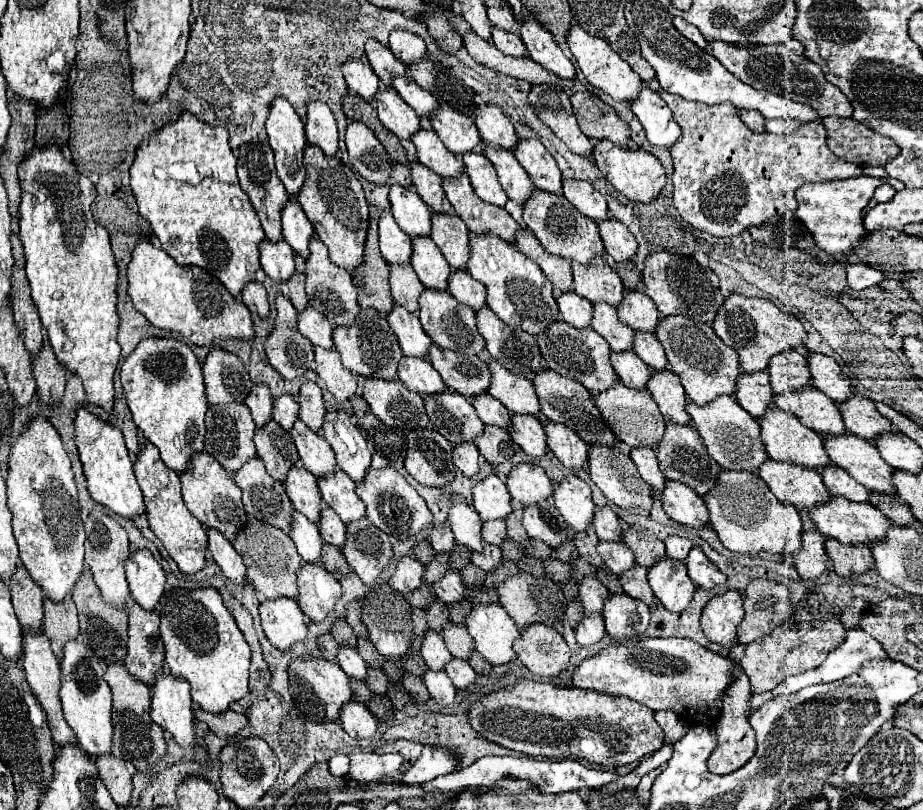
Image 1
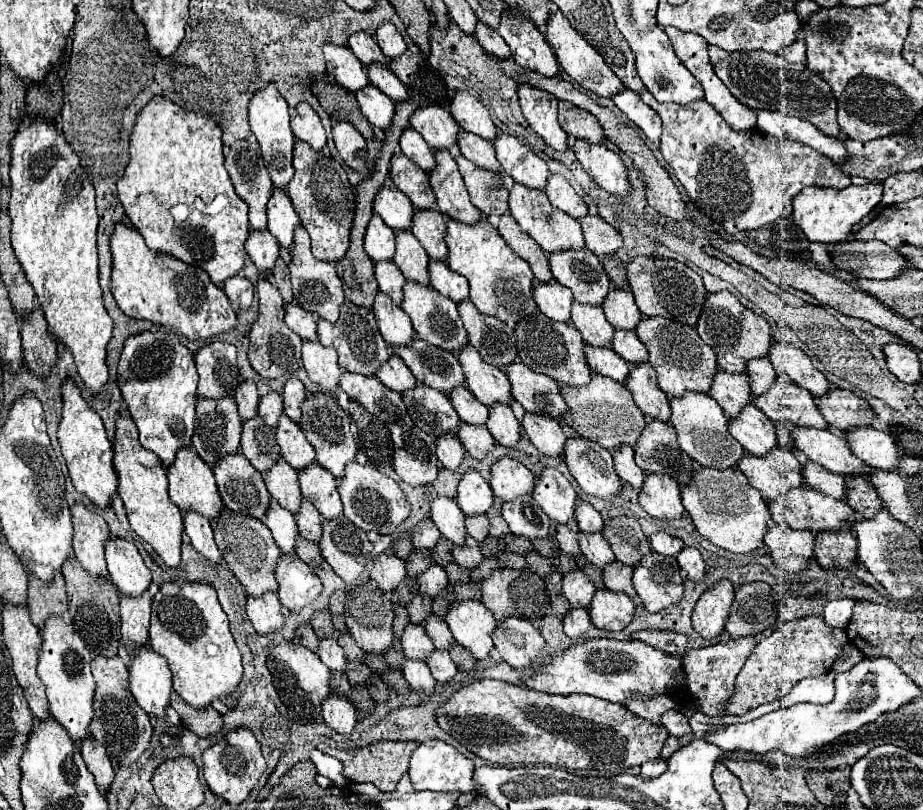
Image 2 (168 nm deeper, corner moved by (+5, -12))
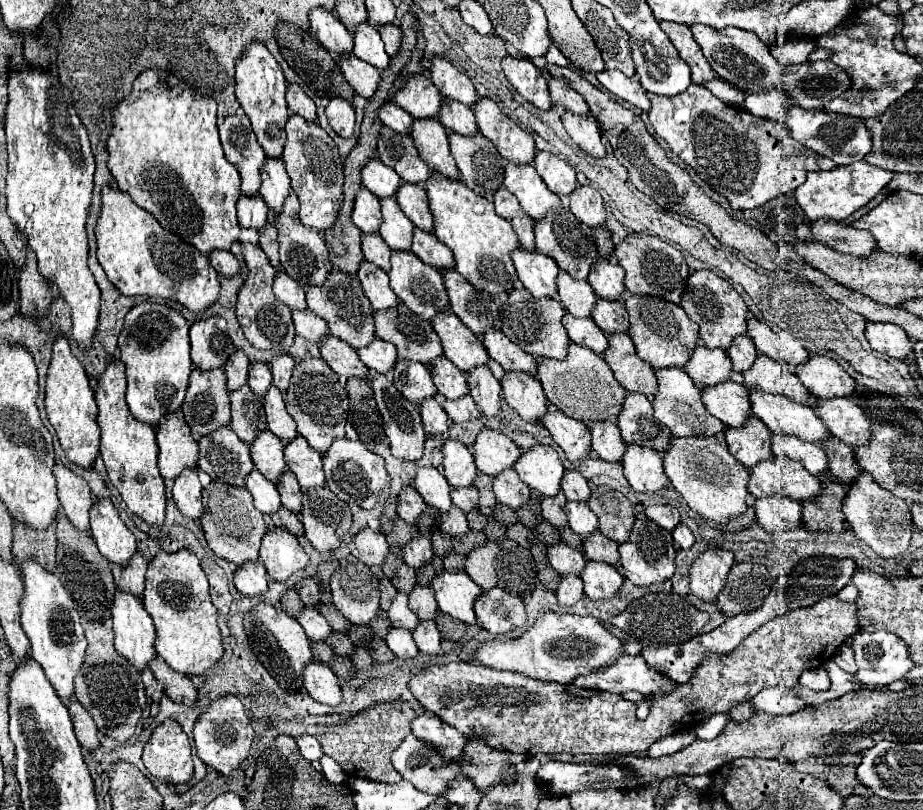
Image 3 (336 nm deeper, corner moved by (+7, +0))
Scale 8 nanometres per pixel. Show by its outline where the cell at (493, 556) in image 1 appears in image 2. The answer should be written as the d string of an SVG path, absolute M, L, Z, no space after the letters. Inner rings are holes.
M467 534L467 536L465 536L465 544L453 548L453 558L455 558L455 562L457 562L459 566L463 566L463 568L475 568L475 566L483 560L479 542L477 542L473 536Z

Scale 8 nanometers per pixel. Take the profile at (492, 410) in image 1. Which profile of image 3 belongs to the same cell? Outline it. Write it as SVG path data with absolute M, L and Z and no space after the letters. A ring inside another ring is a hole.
M439 358L429 366L429 372L433 376L433 382L437 384L439 394L443 394L449 400L459 400L459 396L469 394L469 384L465 374L453 366L447 358Z

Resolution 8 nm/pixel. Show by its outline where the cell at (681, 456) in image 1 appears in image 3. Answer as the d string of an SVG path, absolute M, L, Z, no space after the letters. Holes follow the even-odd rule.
M627 394L617 426L627 444L649 446L661 454L671 446L673 436L669 428L655 420L653 404L643 394Z

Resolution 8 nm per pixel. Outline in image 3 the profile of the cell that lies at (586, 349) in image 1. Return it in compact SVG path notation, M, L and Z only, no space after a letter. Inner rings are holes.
M513 290L507 298L507 304L501 310L501 330L503 334L513 340L521 350L531 354L537 360L543 358L557 358L563 360L565 352L569 348L569 334L565 332L565 326L561 324L561 318L567 314L567 310L553 298L533 298L527 290Z

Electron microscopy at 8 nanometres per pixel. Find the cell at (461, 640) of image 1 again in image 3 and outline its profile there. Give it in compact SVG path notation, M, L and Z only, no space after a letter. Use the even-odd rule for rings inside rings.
M425 586L413 588L413 592L409 594L409 606L417 614L419 620L435 620L437 612L439 612L433 590L425 588Z

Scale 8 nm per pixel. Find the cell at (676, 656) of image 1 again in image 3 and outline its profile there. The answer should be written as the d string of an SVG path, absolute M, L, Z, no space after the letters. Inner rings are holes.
M553 612L541 614L533 628L517 640L495 640L475 650L475 658L485 666L491 666L495 670L519 672L535 680L559 684L569 684L577 676L599 672L601 668L617 662L617 658L621 658L623 654L625 642L615 632L607 630L597 618Z

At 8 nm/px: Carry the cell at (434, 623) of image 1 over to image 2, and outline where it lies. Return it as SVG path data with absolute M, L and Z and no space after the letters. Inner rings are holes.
M415 594L411 604L405 606L409 610L409 620L413 620L413 624L423 624L423 620L431 614L431 598L425 598L421 594Z

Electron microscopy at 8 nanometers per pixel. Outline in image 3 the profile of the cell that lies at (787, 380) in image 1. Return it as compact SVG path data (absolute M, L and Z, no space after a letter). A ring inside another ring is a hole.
M737 336L733 346L727 350L731 362L733 362L733 372L745 372L749 370L749 366L753 366L753 360L757 360L759 352L753 344L753 340L749 340L747 336Z

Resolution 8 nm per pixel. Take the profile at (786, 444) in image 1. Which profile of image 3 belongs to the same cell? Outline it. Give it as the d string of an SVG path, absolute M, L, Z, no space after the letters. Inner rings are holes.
M723 382L715 388L703 388L703 404L719 418L725 426L741 426L747 424L747 420L753 416L749 408L749 392L743 384L737 382Z

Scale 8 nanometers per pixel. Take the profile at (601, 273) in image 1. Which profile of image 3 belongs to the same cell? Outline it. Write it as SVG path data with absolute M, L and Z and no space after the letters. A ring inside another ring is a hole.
M553 210L541 222L535 222L535 244L537 252L551 256L561 270L565 270L575 280L587 280L589 270L597 264L597 248L593 242L593 230L577 222L577 218L567 210Z

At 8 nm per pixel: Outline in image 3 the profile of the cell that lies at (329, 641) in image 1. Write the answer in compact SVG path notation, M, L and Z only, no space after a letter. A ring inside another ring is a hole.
M289 590L289 592L283 596L281 606L283 606L283 610L285 610L291 618L299 618L299 614L301 614L301 610L303 610L303 604L301 604L299 594L297 594L295 590Z

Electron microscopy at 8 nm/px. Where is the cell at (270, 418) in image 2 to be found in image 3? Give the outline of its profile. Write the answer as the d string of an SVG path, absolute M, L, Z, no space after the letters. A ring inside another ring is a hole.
M259 362L259 364L253 364L253 366L249 368L249 380L247 380L247 384L249 384L249 388L253 390L253 394L265 396L265 392L267 392L269 386L273 384L271 380L273 380L273 376L271 376L267 364L261 364L261 362Z

